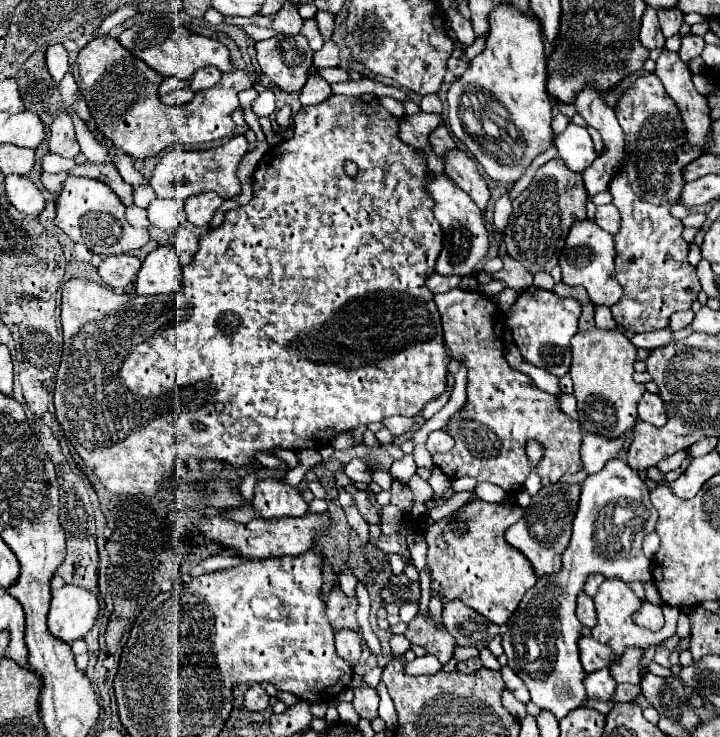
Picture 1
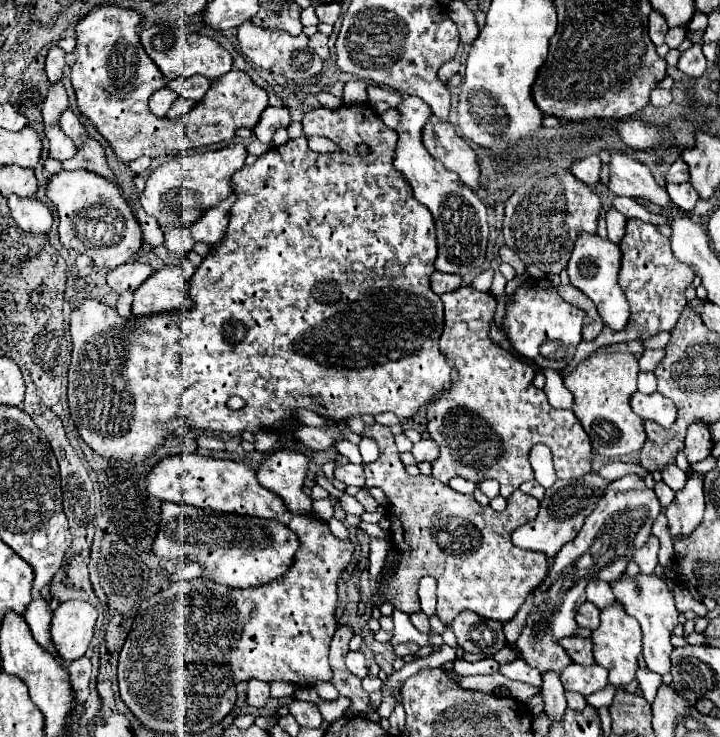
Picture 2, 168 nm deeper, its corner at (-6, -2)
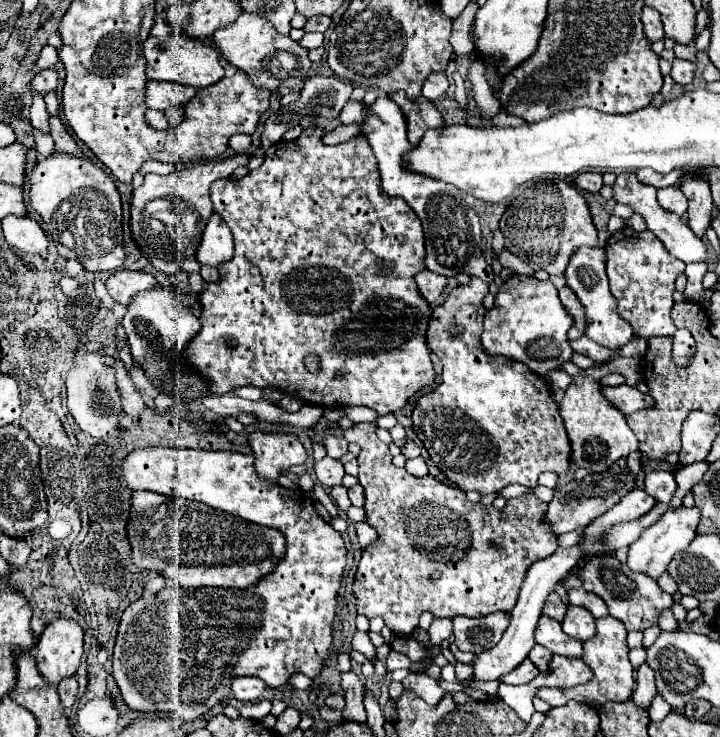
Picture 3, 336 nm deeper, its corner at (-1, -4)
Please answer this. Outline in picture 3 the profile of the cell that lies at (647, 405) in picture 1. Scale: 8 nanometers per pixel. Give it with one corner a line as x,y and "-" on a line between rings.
619,385
619,387
603,387
603,395
623,413
635,413
635,411
645,411
645,409
653,409
655,401
651,395
641,393
635,387
629,385

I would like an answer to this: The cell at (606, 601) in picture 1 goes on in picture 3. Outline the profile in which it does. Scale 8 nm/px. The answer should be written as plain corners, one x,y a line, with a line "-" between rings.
611,615
601,617
595,623
597,623
597,633
595,633
595,637
591,637
583,643
585,651
583,651
583,657
581,657
587,663
587,667
591,667
593,679
587,685
578,685
571,688
541,687
541,689
537,689
535,697
543,699
551,707
555,707
555,705
565,705
571,699
575,699
579,703
589,703
589,701
605,703
605,701
625,701
633,695
635,679
633,679
633,667
629,663
627,629
623,627
621,621
613,619

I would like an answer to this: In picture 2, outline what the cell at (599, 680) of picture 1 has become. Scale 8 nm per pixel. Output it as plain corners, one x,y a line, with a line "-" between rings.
570,663
560,675
560,681
566,691
578,691
586,697
608,685
608,673
600,665
584,667
578,663

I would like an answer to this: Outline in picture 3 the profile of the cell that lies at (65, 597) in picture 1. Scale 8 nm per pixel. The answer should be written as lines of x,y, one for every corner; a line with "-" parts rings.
59,617
45,627
35,643
35,661
49,683
75,675
83,655
85,631
73,619

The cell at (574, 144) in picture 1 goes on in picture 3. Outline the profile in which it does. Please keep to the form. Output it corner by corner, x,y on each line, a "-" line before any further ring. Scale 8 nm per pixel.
585,171
585,173
579,173
577,179
575,179
575,185
577,185
579,189
589,191
589,193
597,193
597,191
603,187
601,173
597,173
597,171

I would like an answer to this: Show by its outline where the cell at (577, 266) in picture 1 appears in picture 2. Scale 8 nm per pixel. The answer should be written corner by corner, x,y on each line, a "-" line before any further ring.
582,233
576,239
572,257
568,261
570,283
594,301
594,305
598,309
598,315
602,317
604,325
608,325
612,331
622,331
626,327
628,315
630,315
626,295
622,293
622,289
618,285
620,261
622,261
622,251
616,243
612,243
608,239
602,239
600,235
588,235
588,233

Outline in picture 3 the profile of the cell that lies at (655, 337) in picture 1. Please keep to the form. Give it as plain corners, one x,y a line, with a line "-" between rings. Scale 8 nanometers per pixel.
581,337
581,339
571,341
571,347
573,347
575,353
581,353
581,355
591,357
595,361
611,361
611,359
617,359
619,357
619,351
617,349
601,347
599,343
591,341
589,337

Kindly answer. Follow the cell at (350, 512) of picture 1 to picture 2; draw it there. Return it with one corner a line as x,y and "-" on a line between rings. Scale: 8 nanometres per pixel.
344,493
344,495
340,497
340,507
342,507
346,513
356,513
356,515
364,513
362,505
360,505
352,495
348,495
348,493

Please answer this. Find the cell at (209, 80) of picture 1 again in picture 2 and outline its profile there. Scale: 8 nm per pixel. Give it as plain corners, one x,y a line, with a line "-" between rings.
194,75
194,77
176,77
172,81
166,83
174,93
178,93
180,97
192,99
192,101
200,101
204,97
204,93
210,89
210,79
202,77
202,75

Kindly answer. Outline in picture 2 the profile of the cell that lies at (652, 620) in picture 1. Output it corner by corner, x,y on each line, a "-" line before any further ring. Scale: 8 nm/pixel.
624,573
618,581
612,581
610,587
612,587
616,601
642,627
642,647
644,647
642,655
644,655
646,667
658,675
668,673
671,667
670,651
672,651
670,633
678,625
678,611
674,605
674,595
666,585
666,579
656,573
652,573
652,575
638,573
636,577
630,577

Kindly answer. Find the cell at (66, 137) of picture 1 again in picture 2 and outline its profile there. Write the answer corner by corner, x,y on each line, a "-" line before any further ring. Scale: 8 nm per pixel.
58,81
58,83
50,85
46,101
42,103
44,123
58,123
58,117
64,109
68,109
68,95
66,95
64,85

